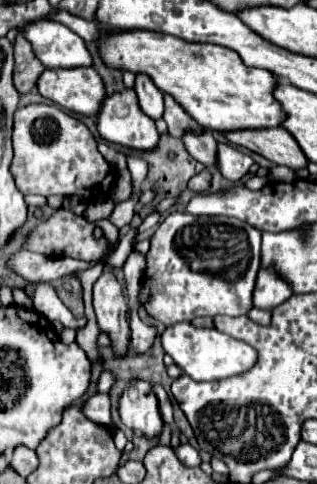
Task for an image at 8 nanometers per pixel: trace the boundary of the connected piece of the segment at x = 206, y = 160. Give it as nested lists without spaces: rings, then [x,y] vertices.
[[[203,130],[201,134],[187,132],[183,142],[185,142],[185,148],[189,150],[189,154],[197,162],[211,166],[211,168],[217,168],[217,142],[211,132],[207,132],[207,130]]]

